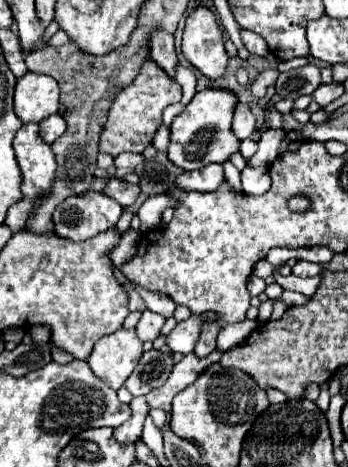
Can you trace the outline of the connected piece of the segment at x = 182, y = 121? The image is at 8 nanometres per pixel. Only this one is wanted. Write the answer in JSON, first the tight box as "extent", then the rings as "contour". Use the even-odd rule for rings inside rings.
{"extent":[168,88,240,170],"contour":[[[206,88],[202,92],[196,92],[192,102],[174,118],[170,126],[170,148],[168,148],[168,158],[180,166],[182,170],[200,170],[212,162],[226,162],[232,154],[240,152],[240,140],[232,132],[232,116],[238,104],[238,96],[228,90],[228,88]]]}

